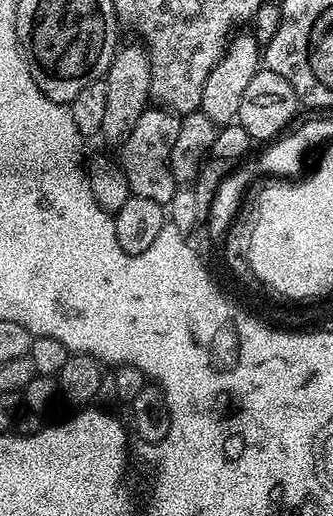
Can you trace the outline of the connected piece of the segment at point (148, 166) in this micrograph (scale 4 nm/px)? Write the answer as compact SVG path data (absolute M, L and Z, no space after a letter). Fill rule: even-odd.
M147 109L136 122L136 127L120 147L120 162L131 195L148 197L148 201L168 205L172 201L176 184L170 172L172 145L176 145L176 137L180 133L181 118L173 111L165 109Z

